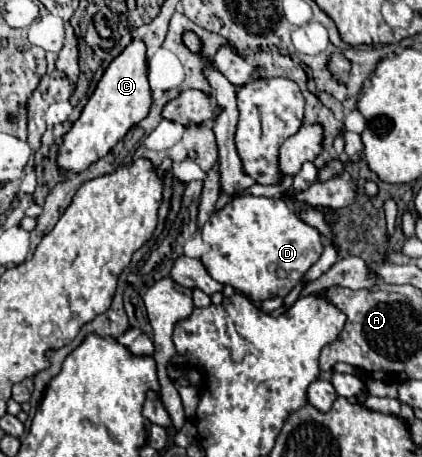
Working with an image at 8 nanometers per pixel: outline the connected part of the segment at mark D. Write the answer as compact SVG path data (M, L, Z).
M253 195L233 199L227 209L213 213L203 225L201 237L209 245L201 257L209 275L223 285L233 285L251 301L265 301L273 295L285 297L323 251L319 231L299 221L285 201Z

